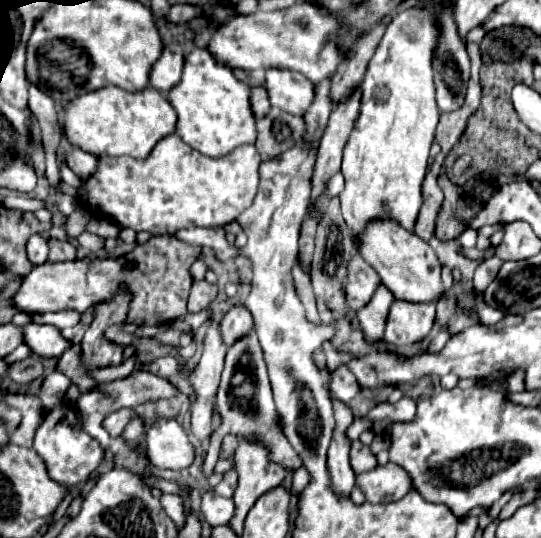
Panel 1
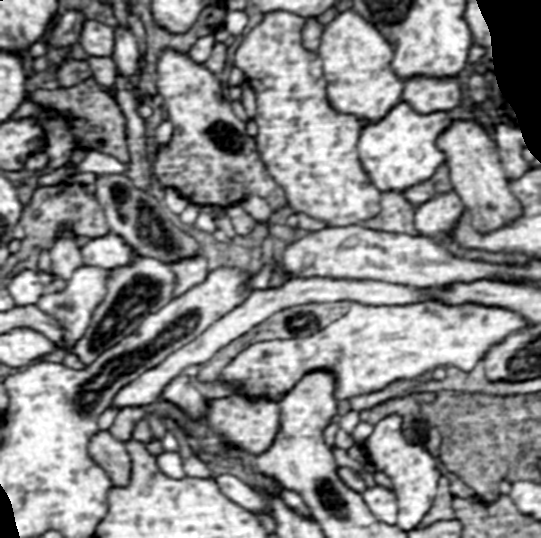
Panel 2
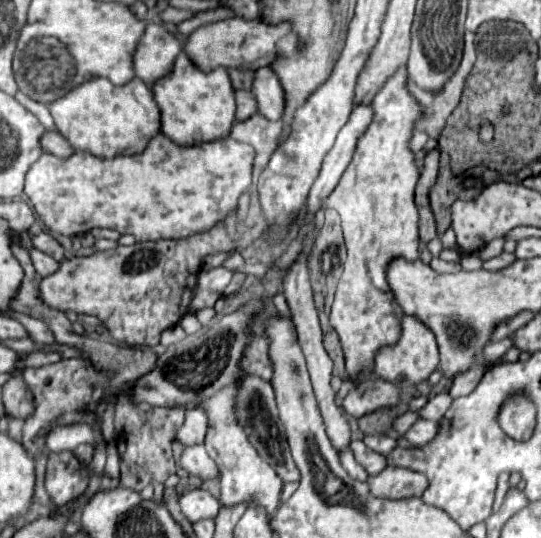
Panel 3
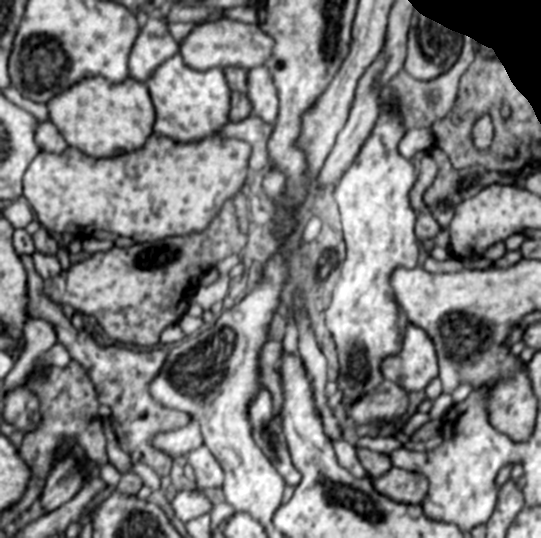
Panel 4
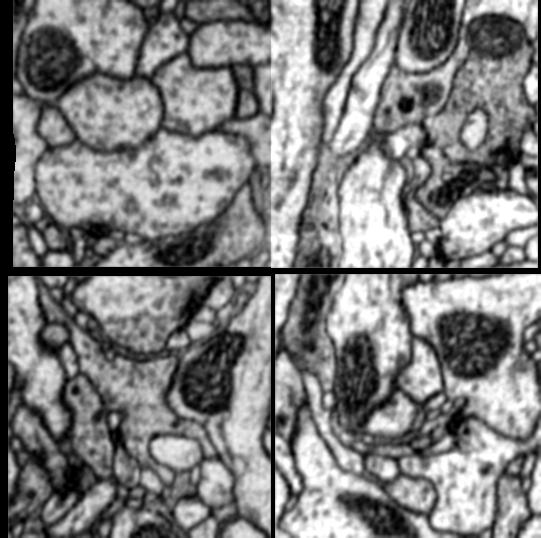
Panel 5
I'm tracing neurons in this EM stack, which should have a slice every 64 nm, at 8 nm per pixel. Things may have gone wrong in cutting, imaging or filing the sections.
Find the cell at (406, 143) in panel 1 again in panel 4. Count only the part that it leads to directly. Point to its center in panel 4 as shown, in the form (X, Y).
(378, 224)

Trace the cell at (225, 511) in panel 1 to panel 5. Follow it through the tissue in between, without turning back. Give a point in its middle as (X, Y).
(190, 511)

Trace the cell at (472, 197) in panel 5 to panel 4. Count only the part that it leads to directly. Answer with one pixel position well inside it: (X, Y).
(495, 214)

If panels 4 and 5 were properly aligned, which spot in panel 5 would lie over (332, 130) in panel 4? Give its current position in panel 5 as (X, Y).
(328, 128)

